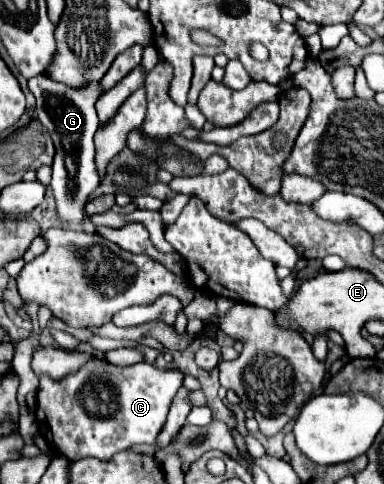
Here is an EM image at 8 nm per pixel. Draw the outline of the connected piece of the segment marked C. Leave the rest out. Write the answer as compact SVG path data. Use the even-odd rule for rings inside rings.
M91 358L79 372L67 378L39 378L35 410L39 432L57 454L73 462L89 456L109 460L113 454L135 444L153 446L181 382L183 374L179 370L159 370L147 362L123 368L103 358Z

